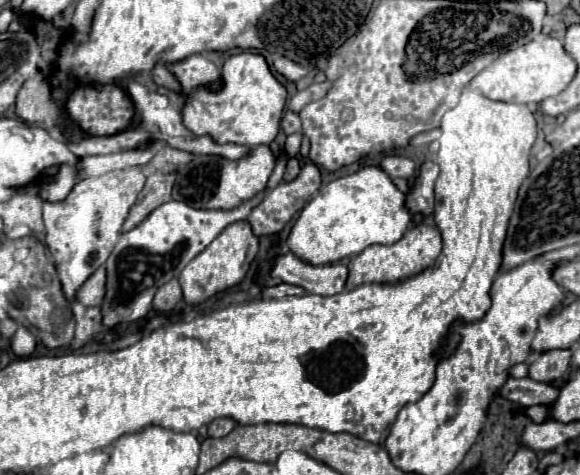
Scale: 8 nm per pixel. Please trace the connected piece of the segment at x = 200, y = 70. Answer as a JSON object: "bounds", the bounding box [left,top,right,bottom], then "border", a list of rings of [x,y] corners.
{"bounds":[170,54,222,92],"border":[[[194,54],[182,62],[170,64],[170,70],[174,70],[174,76],[182,82],[182,88],[186,92],[198,86],[206,86],[210,90],[218,90],[222,86],[220,70],[202,54]]]}

